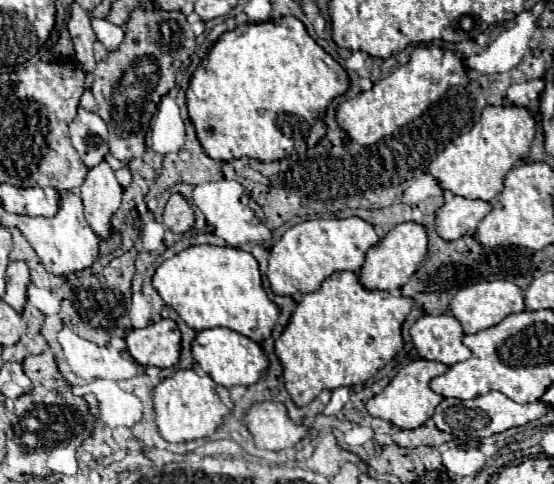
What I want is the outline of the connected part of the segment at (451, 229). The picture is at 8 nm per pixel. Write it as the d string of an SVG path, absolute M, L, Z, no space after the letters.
M453 196L435 212L437 234L443 240L457 240L465 234L473 234L477 224L487 216L489 210L489 202Z

